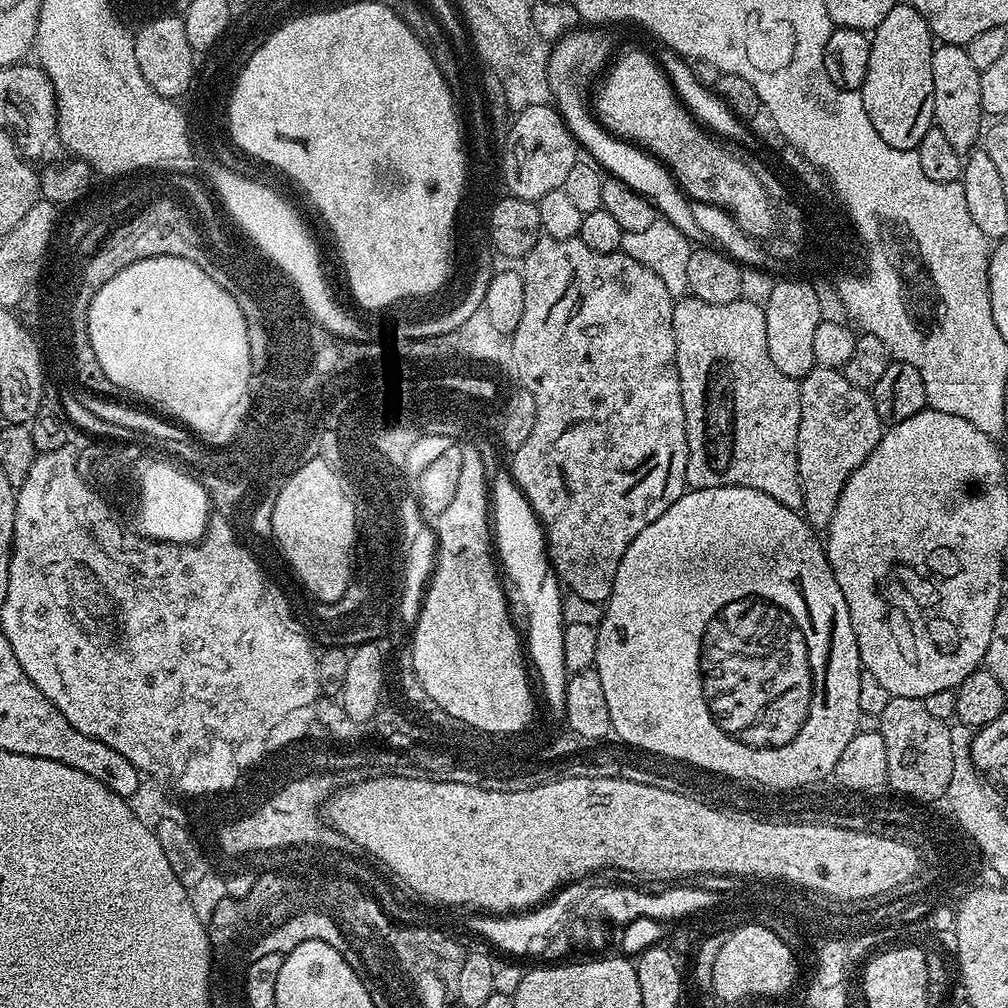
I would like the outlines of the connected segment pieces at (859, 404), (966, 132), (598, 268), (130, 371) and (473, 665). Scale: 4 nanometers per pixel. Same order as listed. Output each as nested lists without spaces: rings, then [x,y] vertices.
[[[815,367],[799,381],[798,478],[804,495],[802,515],[813,528],[827,529],[850,474],[878,446],[882,425],[871,391],[850,386],[839,368]]]
[[[941,43],[932,49],[930,70],[934,78],[934,117],[935,127],[946,134],[950,146],[961,154],[967,154],[977,147],[982,136],[982,86],[980,85],[981,72],[976,69],[974,62],[970,62],[967,47],[959,44]]]
[[[541,235],[540,241],[523,256],[522,264],[526,306],[522,306],[522,322],[518,322],[515,331],[514,357],[521,381],[534,394],[536,417],[530,438],[526,438],[526,442],[522,442],[522,446],[511,453],[510,480],[519,486],[536,519],[540,521],[540,527],[544,529],[548,562],[556,579],[571,595],[603,605],[614,590],[614,574],[618,574],[618,562],[622,562],[622,554],[626,554],[630,542],[634,542],[634,538],[638,538],[638,534],[642,534],[642,530],[646,530],[654,518],[662,518],[662,514],[666,514],[666,510],[670,510],[670,506],[674,506],[674,502],[678,502],[678,498],[686,491],[684,479],[688,461],[688,435],[674,346],[674,298],[666,290],[662,278],[658,278],[654,270],[646,270],[642,262],[634,262],[634,258],[621,251],[598,254],[579,238],[559,240]]]
[[[177,256],[146,258],[126,266],[126,270],[114,274],[114,278],[110,278],[110,282],[102,285],[94,294],[93,301],[90,302],[88,328],[90,342],[94,346],[94,354],[102,366],[102,370],[106,370],[106,378],[110,378],[110,382],[124,387],[126,392],[133,397],[134,395],[141,396],[142,399],[149,400],[150,403],[157,404],[160,408],[165,408],[169,413],[164,412],[173,421],[187,426],[193,433],[208,432],[216,423],[224,422],[231,412],[237,410],[239,400],[248,395],[252,363],[250,362],[250,342],[246,334],[246,318],[242,318],[242,310],[238,310],[238,302],[234,302],[230,293],[218,282],[214,282],[214,278],[210,278],[210,274],[206,274],[206,270],[194,266],[194,262],[190,262],[186,258]]]
[[[461,451],[461,464],[466,470],[466,492],[456,494],[450,506],[446,506],[434,521],[442,555],[438,572],[431,576],[423,593],[410,647],[418,682],[427,693],[437,696],[444,709],[448,707],[448,712],[457,714],[463,721],[472,720],[474,726],[514,728],[528,717],[528,688],[523,687],[530,680],[530,672],[522,651],[522,636],[512,625],[508,600],[504,597],[505,585],[494,559],[494,536],[490,531],[490,480],[486,472],[484,476],[483,458],[480,452]]]

